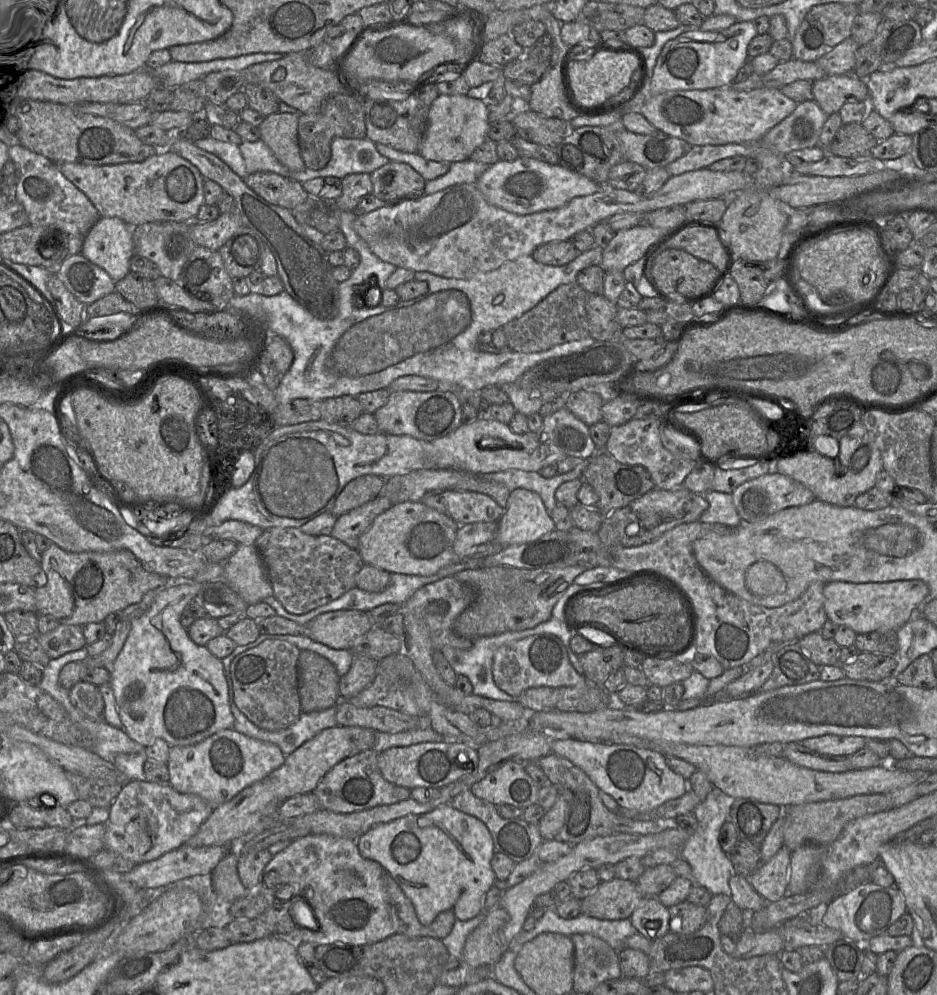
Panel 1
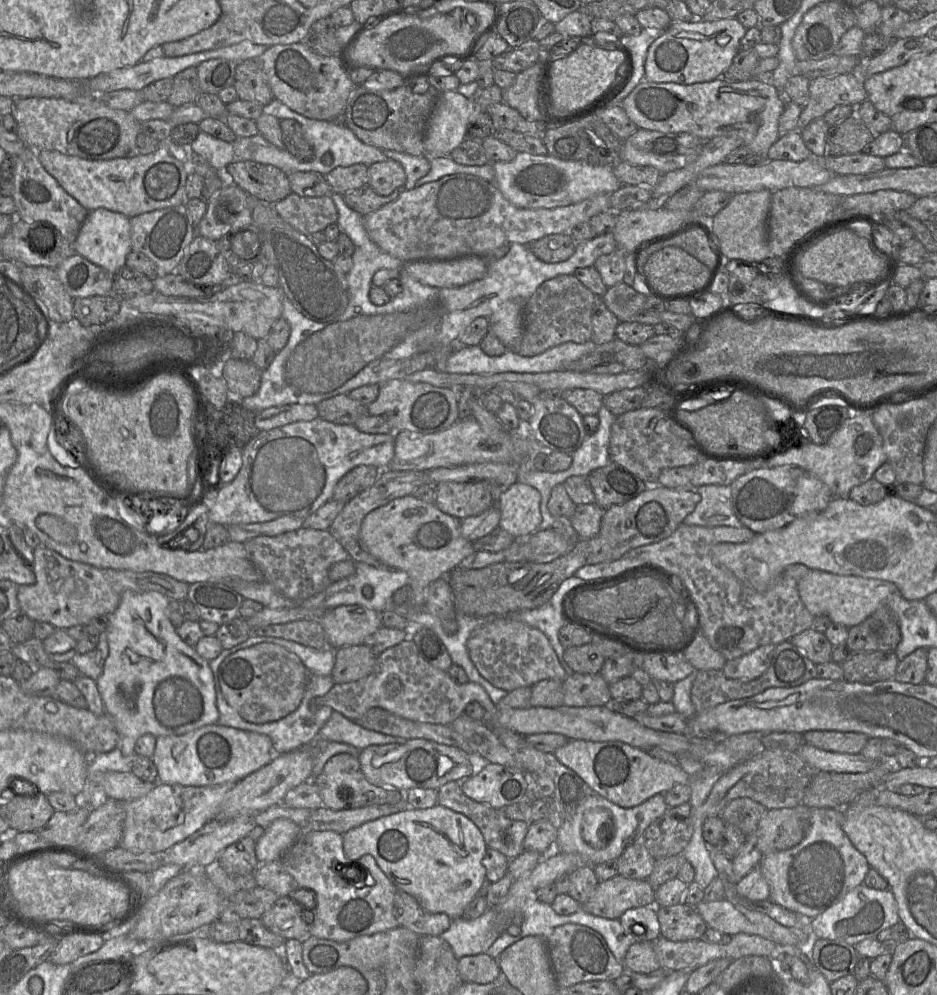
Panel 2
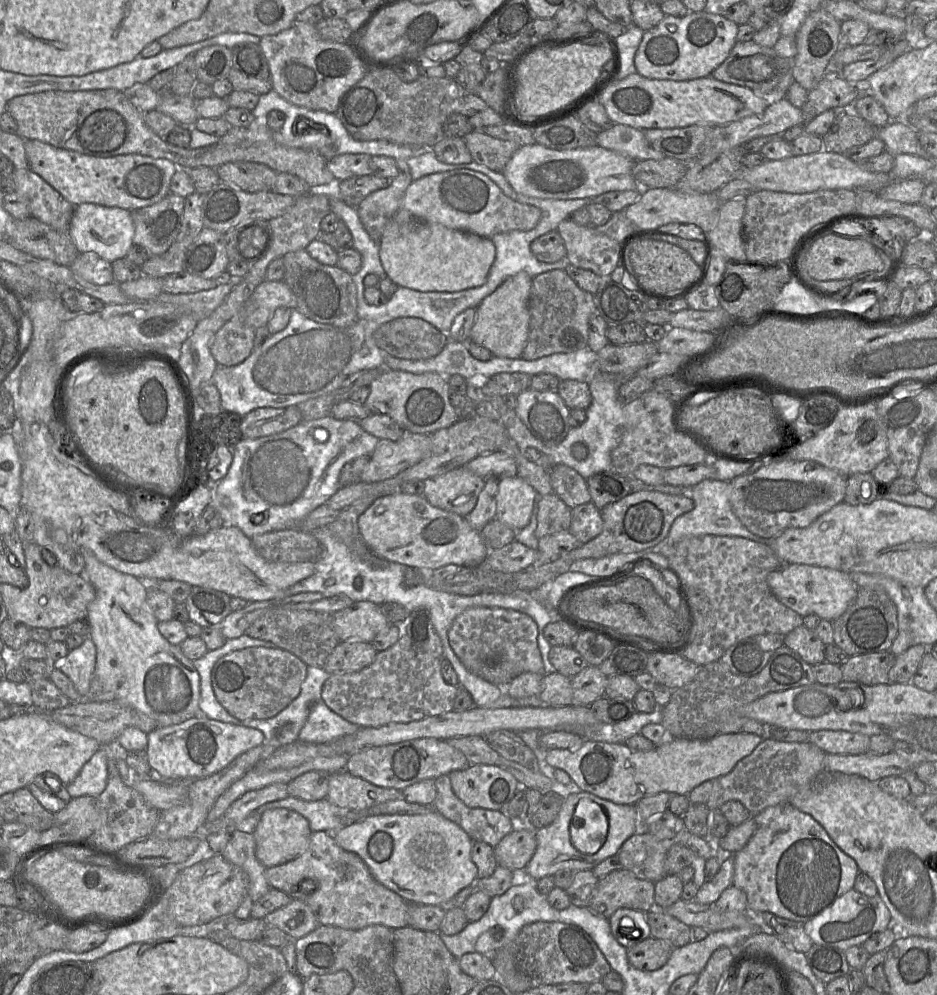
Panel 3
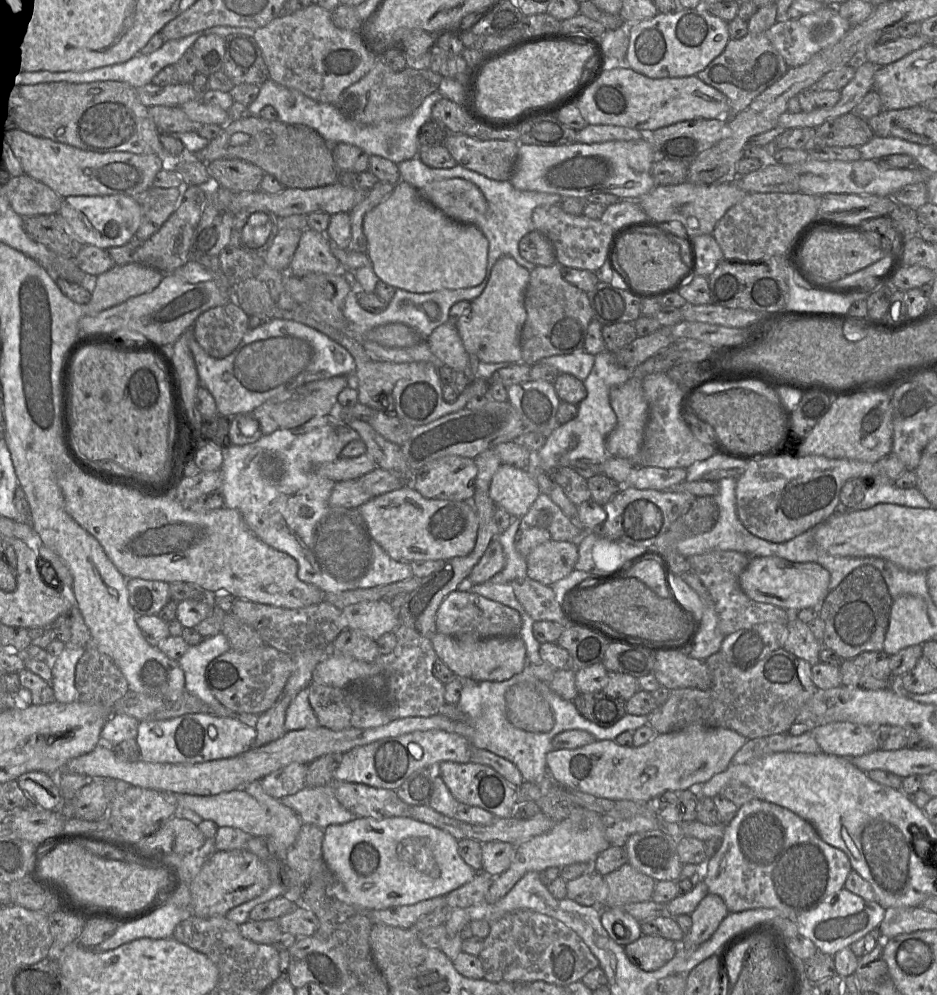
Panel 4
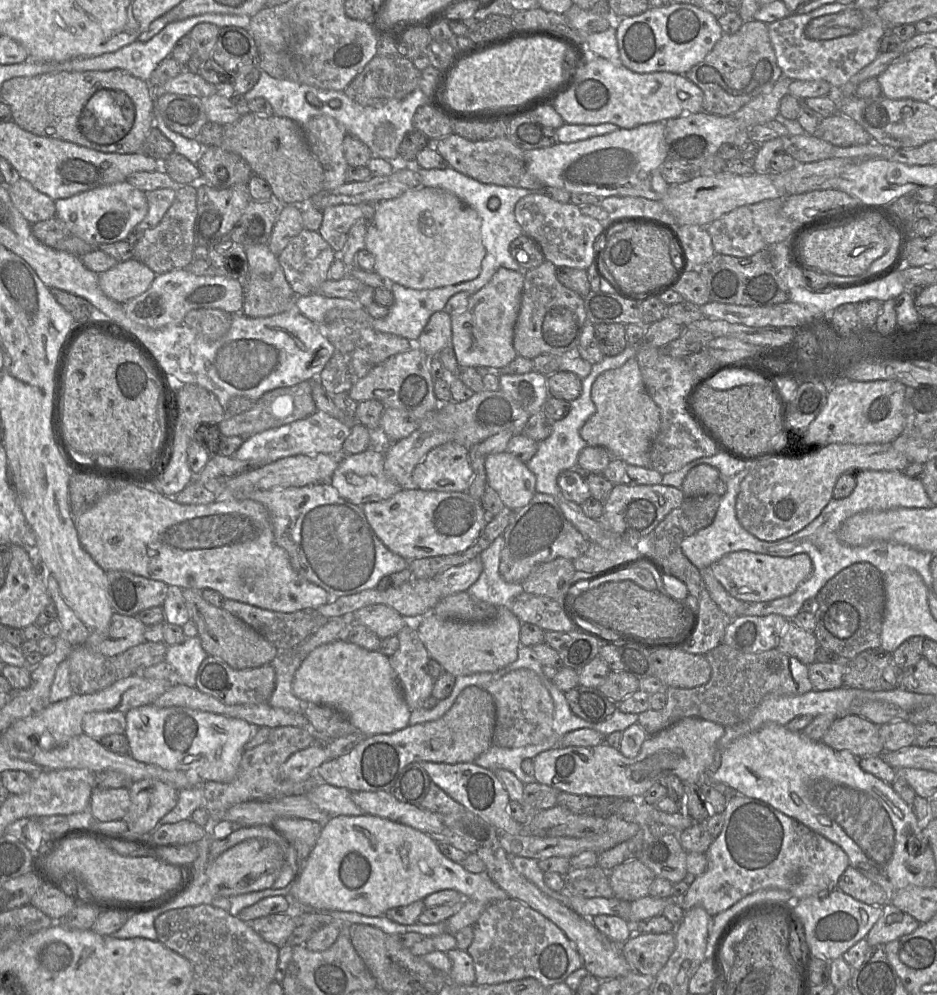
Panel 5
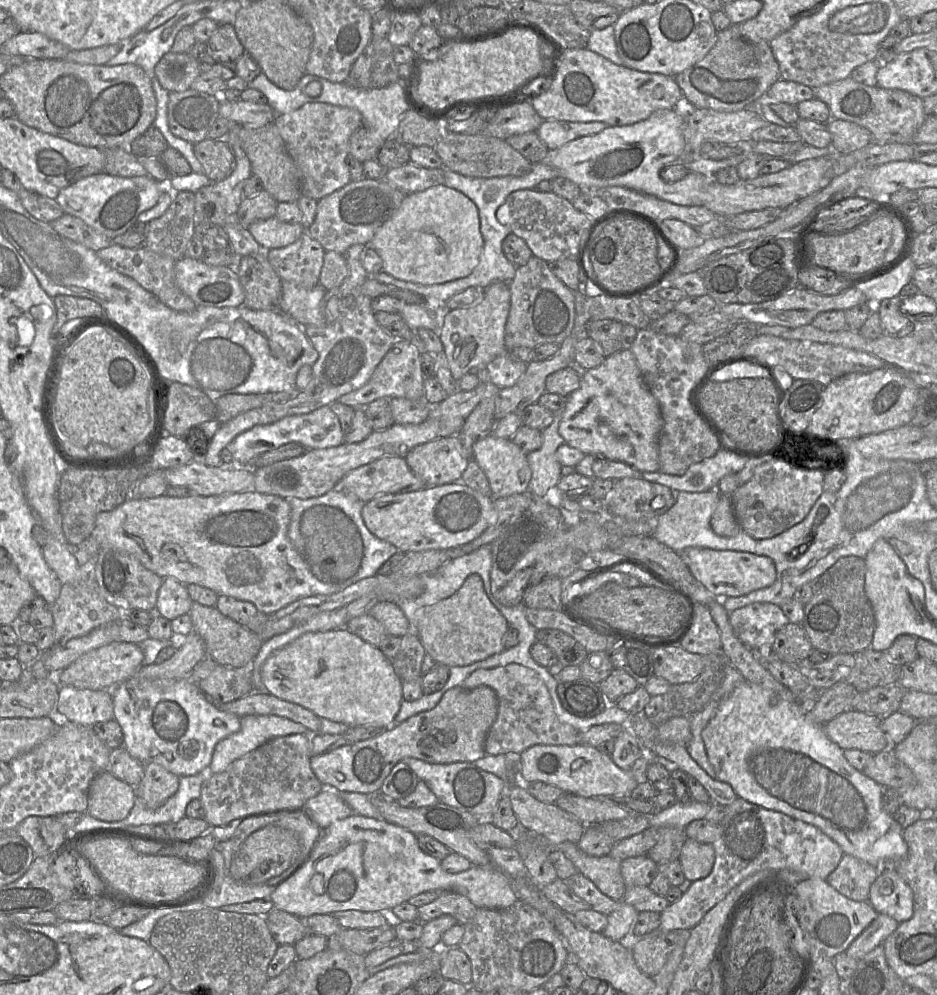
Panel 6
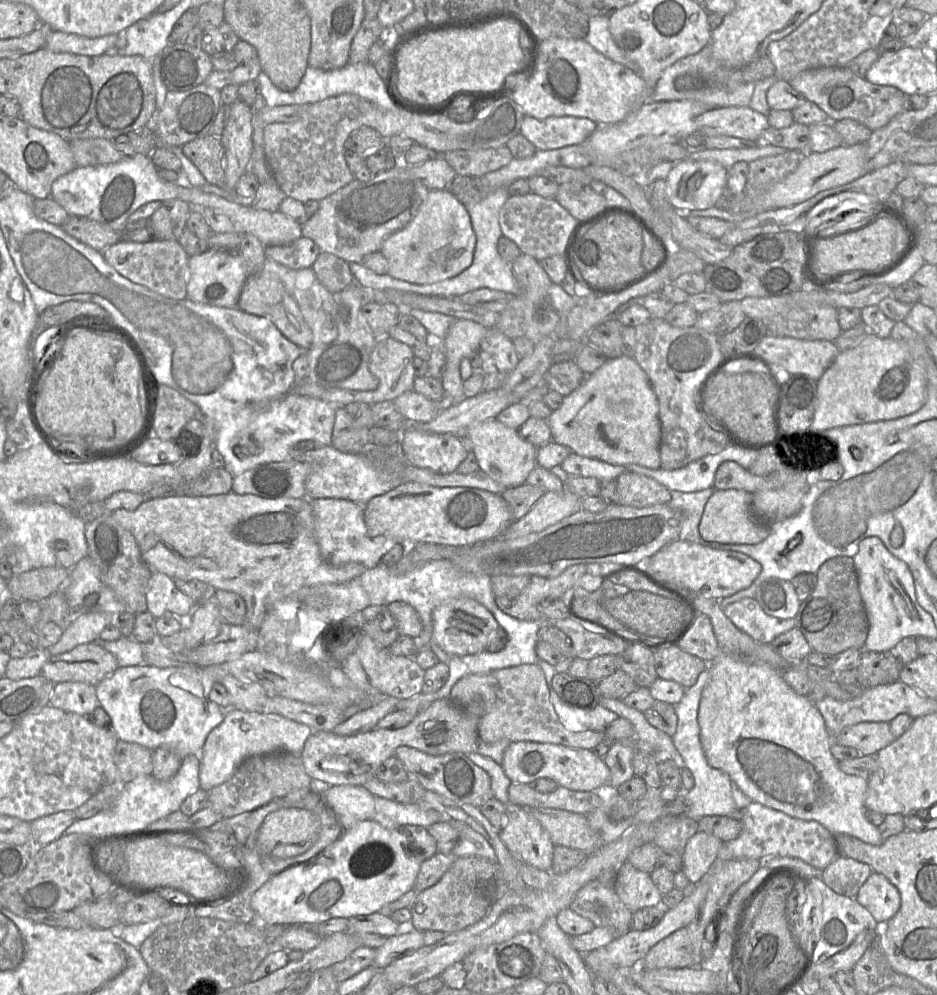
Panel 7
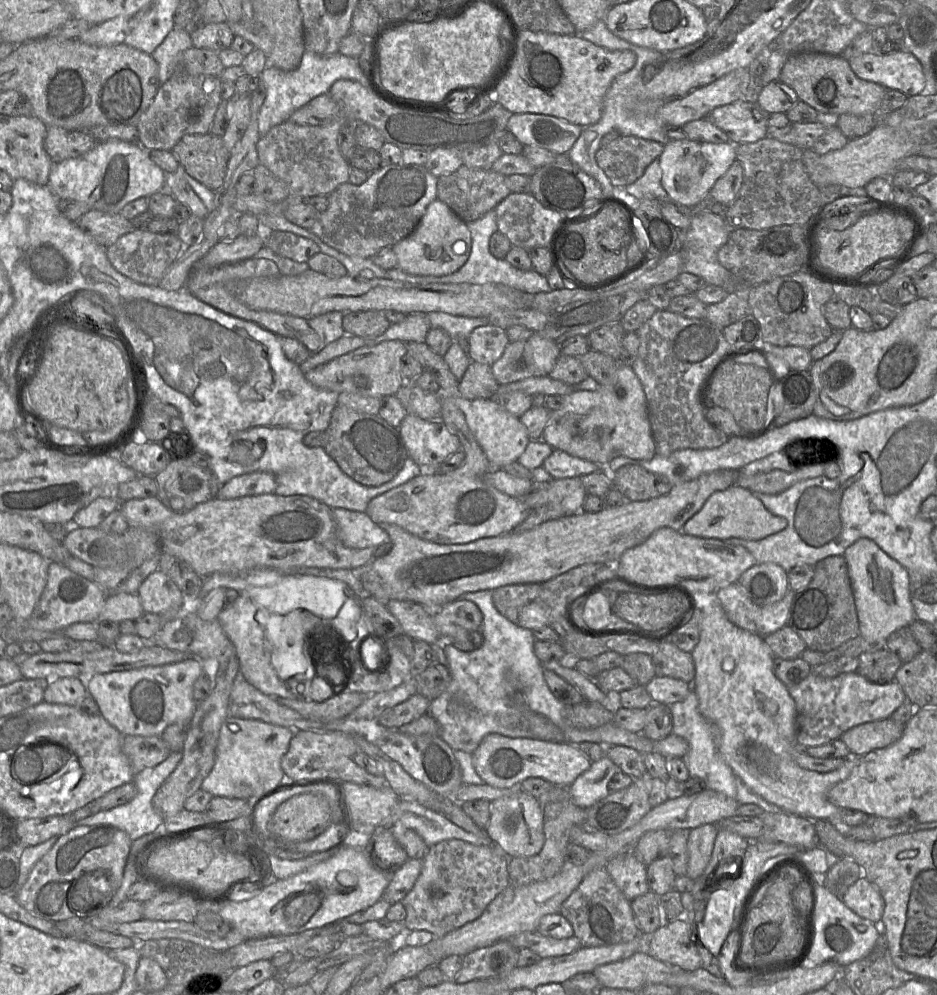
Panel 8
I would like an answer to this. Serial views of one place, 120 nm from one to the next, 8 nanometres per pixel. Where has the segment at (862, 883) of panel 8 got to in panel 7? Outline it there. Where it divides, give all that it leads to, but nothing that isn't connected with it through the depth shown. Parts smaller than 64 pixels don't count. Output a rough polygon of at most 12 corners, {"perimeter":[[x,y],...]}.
{"perimeter":[[875,872],[855,900],[881,926],[898,912],[898,890]]}

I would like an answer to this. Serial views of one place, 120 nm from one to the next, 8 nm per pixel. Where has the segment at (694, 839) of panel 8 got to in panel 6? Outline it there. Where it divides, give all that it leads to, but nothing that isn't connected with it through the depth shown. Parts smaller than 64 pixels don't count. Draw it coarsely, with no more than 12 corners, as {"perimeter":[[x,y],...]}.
{"perimeter":[[687,838],[679,861],[686,879],[704,879],[714,866],[713,844]]}

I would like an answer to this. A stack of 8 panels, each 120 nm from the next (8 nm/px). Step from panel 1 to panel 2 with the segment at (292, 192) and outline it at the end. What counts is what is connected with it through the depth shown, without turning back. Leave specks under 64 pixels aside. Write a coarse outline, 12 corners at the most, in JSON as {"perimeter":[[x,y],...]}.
{"perimeter":[[253,161],[227,166],[225,180],[270,204],[292,193],[288,174]]}

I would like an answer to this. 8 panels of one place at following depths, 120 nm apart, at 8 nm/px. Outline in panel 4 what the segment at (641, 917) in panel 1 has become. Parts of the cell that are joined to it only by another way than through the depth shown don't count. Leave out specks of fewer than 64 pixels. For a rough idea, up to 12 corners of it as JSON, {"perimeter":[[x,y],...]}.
{"perimeter":[[621,907],[602,909],[601,924],[623,947],[642,936]]}

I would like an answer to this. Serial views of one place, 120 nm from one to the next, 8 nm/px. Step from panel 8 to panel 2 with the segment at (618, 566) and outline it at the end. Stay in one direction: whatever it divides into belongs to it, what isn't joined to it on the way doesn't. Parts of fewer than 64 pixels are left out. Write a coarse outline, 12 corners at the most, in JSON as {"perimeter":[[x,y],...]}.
{"perimeter":[[810,569],[799,596],[814,616],[856,626],[895,584]]}

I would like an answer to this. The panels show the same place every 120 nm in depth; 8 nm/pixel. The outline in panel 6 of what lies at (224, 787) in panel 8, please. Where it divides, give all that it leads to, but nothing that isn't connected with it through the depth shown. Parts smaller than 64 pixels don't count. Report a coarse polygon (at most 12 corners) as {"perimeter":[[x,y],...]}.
{"perimeter":[[280,716],[240,717],[216,745],[208,774],[307,728]]}

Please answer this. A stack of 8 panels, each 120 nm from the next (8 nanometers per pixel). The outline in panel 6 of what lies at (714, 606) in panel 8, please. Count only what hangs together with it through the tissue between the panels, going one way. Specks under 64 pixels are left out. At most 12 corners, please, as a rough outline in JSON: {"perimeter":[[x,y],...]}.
{"perimeter":[[743,681],[701,735],[738,797],[879,870],[884,788],[784,685]]}

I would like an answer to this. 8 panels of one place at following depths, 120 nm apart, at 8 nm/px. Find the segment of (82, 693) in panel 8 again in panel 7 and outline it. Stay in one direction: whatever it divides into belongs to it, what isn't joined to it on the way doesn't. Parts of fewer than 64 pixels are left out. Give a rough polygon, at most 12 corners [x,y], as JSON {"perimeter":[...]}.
{"perimeter":[[53,685],[50,705],[86,717],[101,706],[94,686]]}

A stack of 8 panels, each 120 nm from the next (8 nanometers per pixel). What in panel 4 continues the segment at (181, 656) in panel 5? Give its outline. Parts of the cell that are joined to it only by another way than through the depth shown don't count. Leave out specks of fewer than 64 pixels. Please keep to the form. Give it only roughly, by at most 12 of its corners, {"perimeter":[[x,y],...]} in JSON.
{"perimeter":[[219,633],[190,646],[178,663],[186,691],[218,717],[255,728],[259,715],[235,713],[209,689],[208,665],[231,650]]}

